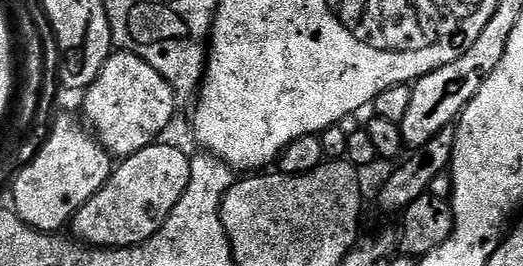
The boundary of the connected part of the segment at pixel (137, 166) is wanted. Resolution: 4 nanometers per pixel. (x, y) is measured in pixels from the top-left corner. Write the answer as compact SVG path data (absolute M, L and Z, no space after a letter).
M163 143L151 144L114 165L105 186L75 212L69 225L74 239L92 248L133 248L158 234L191 181L191 156L175 144Z

